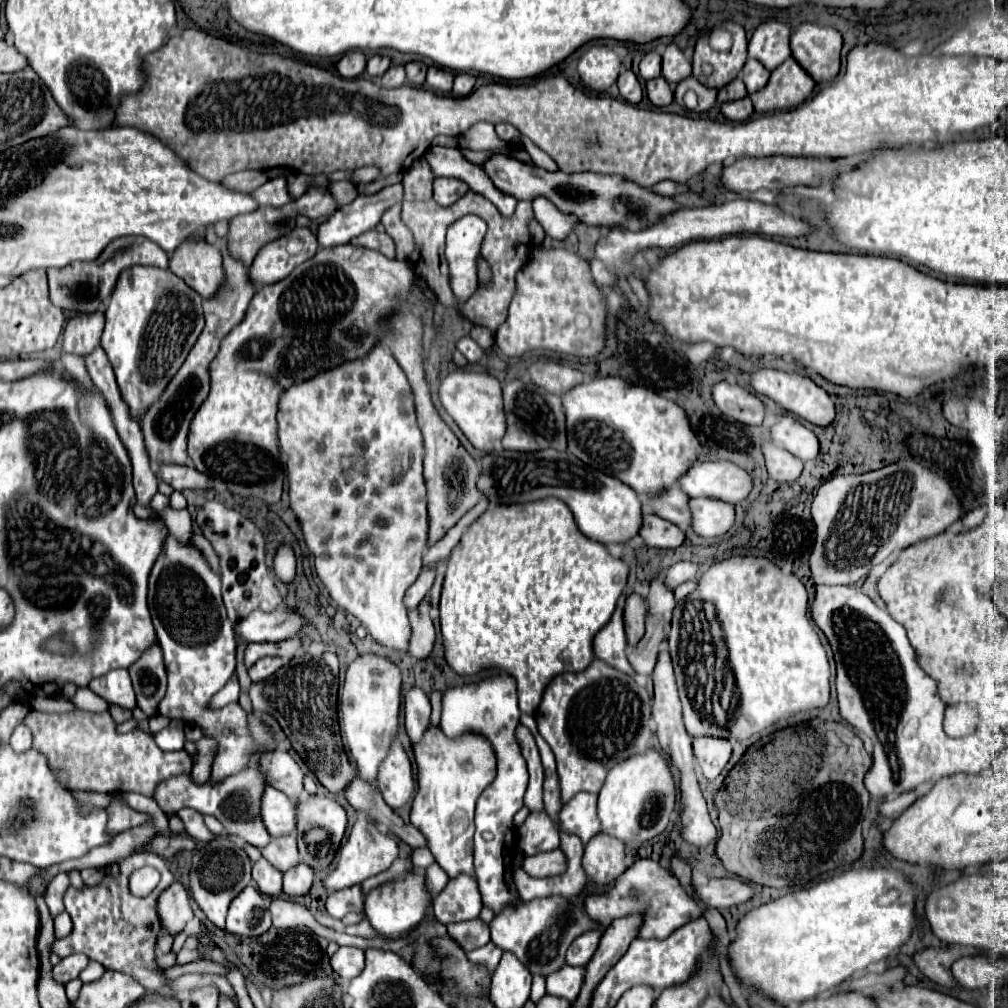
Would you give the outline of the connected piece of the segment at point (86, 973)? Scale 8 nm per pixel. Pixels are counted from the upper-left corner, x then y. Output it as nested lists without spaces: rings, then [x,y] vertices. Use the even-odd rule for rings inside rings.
[[[90,961],[88,963],[88,967],[80,973],[80,979],[82,979],[82,983],[90,983],[90,981],[96,981],[96,979],[100,979],[102,975],[104,975],[104,967],[100,965],[100,963],[96,963],[96,961]]]

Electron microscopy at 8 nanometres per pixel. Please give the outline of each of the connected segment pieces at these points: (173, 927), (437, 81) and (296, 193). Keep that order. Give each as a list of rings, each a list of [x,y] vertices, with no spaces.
[[[172,883],[166,891],[160,893],[156,903],[156,913],[160,919],[160,925],[166,933],[178,935],[184,931],[186,923],[194,917],[190,899],[186,899],[186,889],[180,883]]]
[[[432,65],[428,69],[426,83],[428,83],[430,89],[440,91],[440,93],[450,93],[452,91],[452,81],[454,81],[454,73],[452,71],[442,69],[442,67],[436,67],[436,65]]]
[[[290,173],[288,175],[288,193],[292,199],[298,199],[312,183],[312,177],[310,175],[304,175],[304,173]]]

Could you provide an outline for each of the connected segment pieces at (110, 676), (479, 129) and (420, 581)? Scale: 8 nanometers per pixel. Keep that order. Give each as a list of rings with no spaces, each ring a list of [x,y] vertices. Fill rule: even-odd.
[[[116,669],[116,671],[110,671],[102,677],[96,677],[90,683],[90,689],[96,695],[100,695],[102,699],[106,699],[108,703],[114,703],[118,707],[124,707],[130,711],[136,707],[134,689],[132,689],[130,675],[126,669]]]
[[[476,123],[472,125],[464,135],[458,137],[458,143],[466,143],[466,149],[472,151],[482,151],[482,149],[498,149],[504,145],[504,153],[508,153],[508,143],[502,143],[496,133],[492,123]]]
[[[430,569],[430,571],[422,571],[418,575],[418,579],[414,581],[414,585],[406,591],[406,597],[404,597],[404,603],[406,607],[416,607],[416,603],[420,603],[432,589],[432,583],[436,579],[436,571]]]

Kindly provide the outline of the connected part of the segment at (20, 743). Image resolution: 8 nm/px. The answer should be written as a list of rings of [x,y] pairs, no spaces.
[[[18,725],[10,737],[10,747],[16,751],[16,753],[24,753],[32,747],[32,733],[26,725]]]

